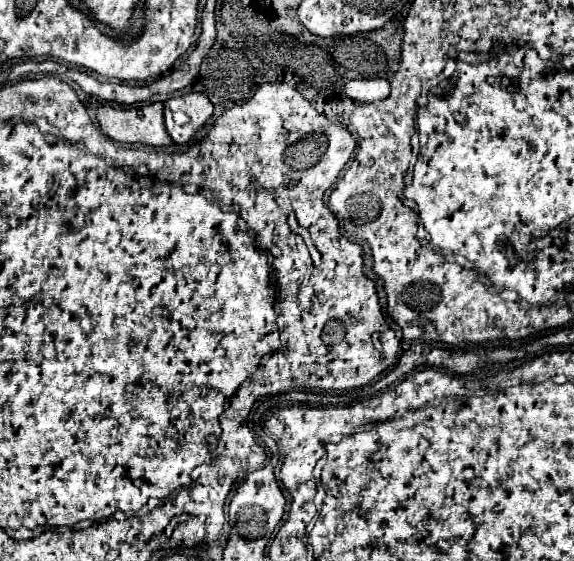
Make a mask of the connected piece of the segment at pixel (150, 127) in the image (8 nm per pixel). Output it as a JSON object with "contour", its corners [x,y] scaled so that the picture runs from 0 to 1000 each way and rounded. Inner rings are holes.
{"contour":[[[270,182],[260,189],[249,189],[246,196],[239,193],[193,193],[193,189],[176,189],[169,196],[169,214],[176,225],[176,235],[190,242],[200,253],[214,257],[260,257],[260,260],[298,260],[301,250],[287,232],[284,217],[284,185]]]}

